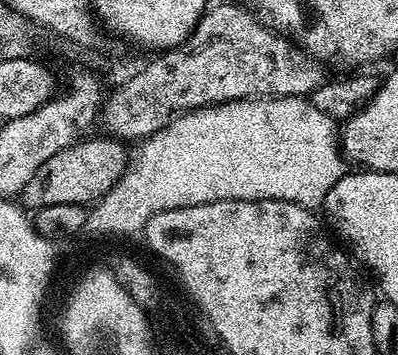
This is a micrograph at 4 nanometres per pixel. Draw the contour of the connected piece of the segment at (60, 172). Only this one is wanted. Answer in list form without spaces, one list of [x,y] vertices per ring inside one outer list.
[[[106,139],[75,142],[50,158],[30,182],[26,197],[35,207],[41,208],[64,205],[88,207],[98,203],[115,186],[128,162],[128,153],[120,145],[122,143]]]

